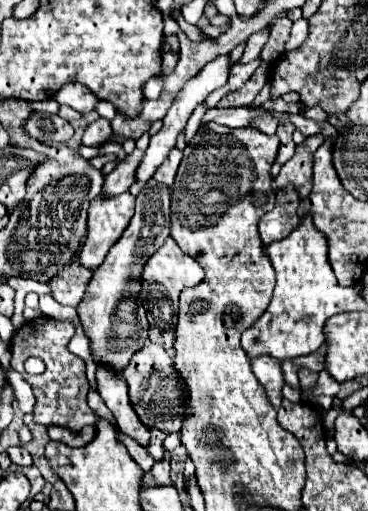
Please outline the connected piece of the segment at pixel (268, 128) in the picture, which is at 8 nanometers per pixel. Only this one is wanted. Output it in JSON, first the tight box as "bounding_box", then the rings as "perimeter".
{"bounding_box":[250,116,278,136],"perimeter":[[[258,116],[254,122],[250,122],[250,126],[264,132],[264,134],[268,134],[268,136],[272,136],[276,132],[278,120],[272,120],[272,116]]]}

